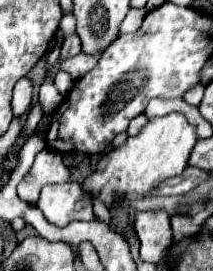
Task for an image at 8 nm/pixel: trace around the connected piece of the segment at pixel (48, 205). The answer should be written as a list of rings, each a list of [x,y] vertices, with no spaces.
[[[66,182],[66,184],[50,184],[42,188],[38,208],[46,216],[48,222],[54,226],[64,226],[70,224],[72,220],[94,220],[92,214],[92,200],[86,200],[86,206],[76,212],[74,204],[82,200],[84,190],[78,182]]]

